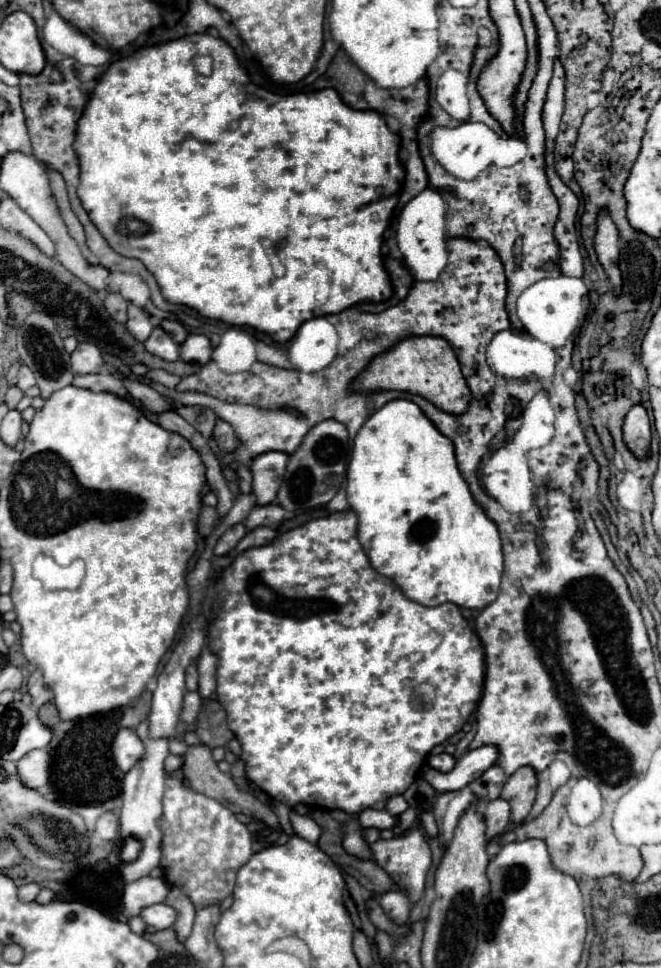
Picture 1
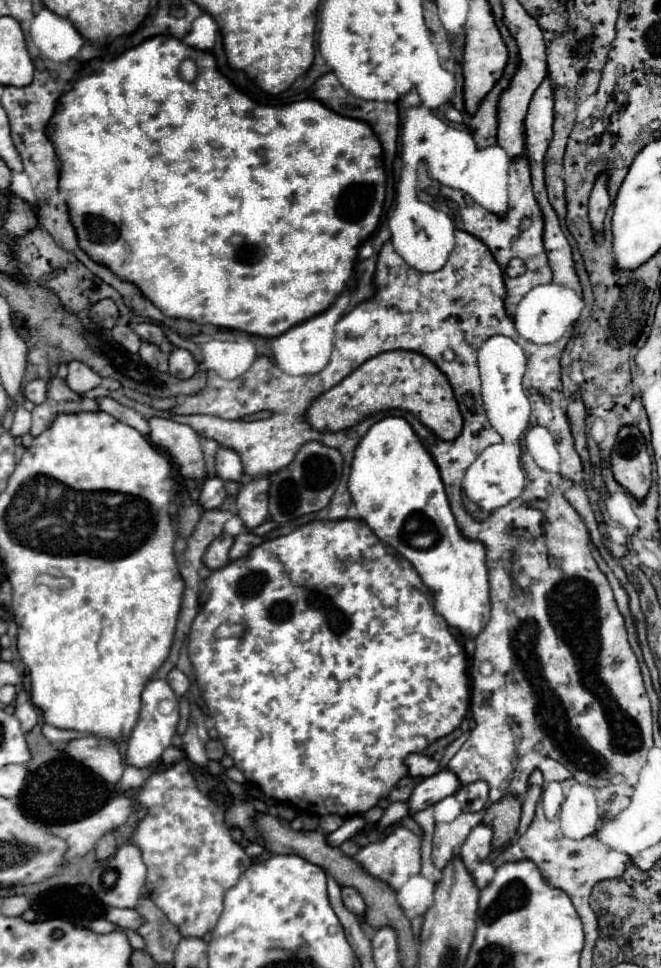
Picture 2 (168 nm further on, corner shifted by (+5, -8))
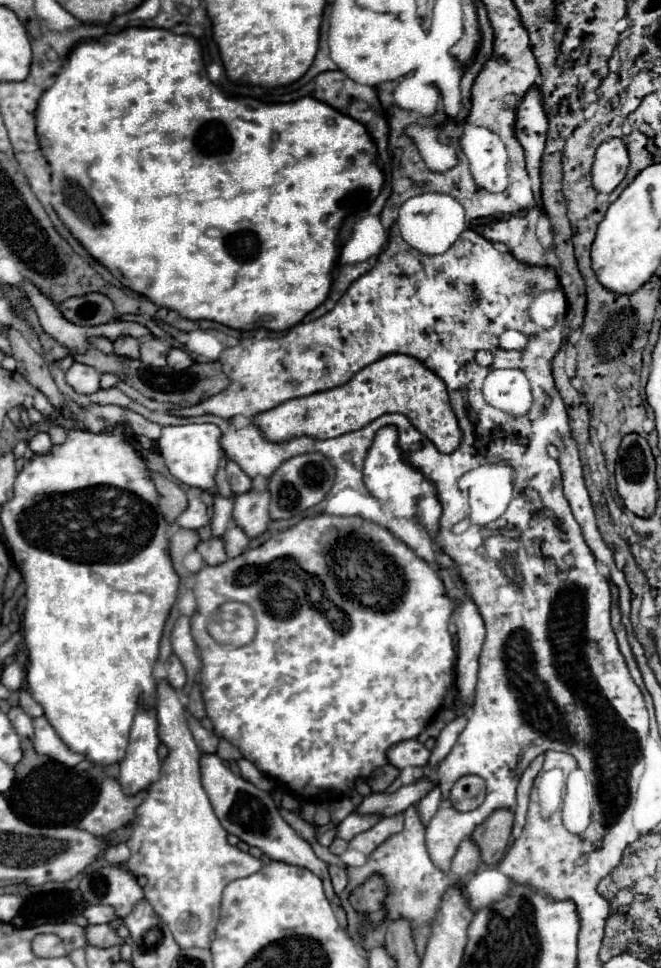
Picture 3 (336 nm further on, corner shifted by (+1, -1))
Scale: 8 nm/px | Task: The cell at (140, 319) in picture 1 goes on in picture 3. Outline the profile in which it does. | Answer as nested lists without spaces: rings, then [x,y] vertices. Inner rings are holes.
[[[123,336],[123,338],[117,338],[113,342],[115,346],[115,354],[119,356],[127,356],[127,358],[139,358],[139,342],[135,338],[129,338],[129,336]]]

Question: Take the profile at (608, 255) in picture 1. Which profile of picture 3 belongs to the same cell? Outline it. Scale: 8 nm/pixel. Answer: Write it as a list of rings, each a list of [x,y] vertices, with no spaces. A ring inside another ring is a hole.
[[[611,138],[597,148],[593,162],[593,186],[601,194],[609,194],[625,176],[629,166],[627,146],[621,138]]]

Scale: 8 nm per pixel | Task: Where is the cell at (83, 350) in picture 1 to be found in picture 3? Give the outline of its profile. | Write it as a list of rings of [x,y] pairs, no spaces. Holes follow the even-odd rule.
[[[75,362],[67,372],[65,372],[65,382],[79,394],[93,394],[99,390],[99,378],[101,374],[87,366],[87,364],[79,364]]]

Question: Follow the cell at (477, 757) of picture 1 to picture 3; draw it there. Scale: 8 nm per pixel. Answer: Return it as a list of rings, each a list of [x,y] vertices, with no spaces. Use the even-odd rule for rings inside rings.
[[[427,778],[409,784],[409,786],[401,786],[397,792],[373,792],[363,796],[361,804],[355,808],[357,814],[377,814],[377,816],[393,816],[399,814],[403,810],[407,810],[409,806],[413,806],[419,798],[423,798],[435,784]]]

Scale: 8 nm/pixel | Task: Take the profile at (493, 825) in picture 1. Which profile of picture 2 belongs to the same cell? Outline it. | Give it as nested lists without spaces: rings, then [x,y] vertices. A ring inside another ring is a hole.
[[[479,823],[467,837],[467,841],[463,843],[459,855],[463,857],[463,863],[469,871],[475,869],[475,865],[479,861],[485,861],[493,849],[493,831],[491,827],[487,827],[485,823]]]

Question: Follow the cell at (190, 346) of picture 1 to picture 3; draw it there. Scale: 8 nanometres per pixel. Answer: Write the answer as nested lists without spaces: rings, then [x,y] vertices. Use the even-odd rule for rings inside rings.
[[[173,348],[167,356],[167,366],[175,368],[175,370],[183,370],[183,368],[189,368],[193,364],[191,356],[183,350],[183,348]]]

